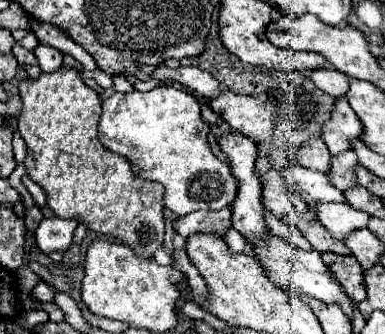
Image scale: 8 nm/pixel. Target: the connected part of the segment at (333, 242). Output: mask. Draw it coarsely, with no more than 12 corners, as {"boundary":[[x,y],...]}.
{"boundary":[[298,215],[282,219],[320,253],[350,255],[318,221]]}

